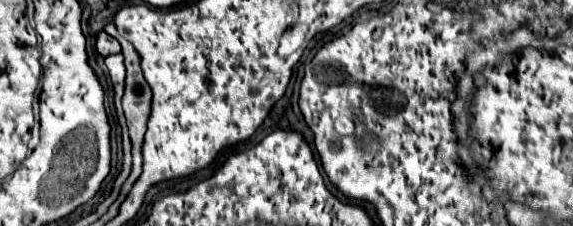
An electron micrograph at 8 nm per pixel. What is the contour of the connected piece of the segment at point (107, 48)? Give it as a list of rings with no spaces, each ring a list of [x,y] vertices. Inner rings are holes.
[[[99,32],[99,34],[97,34],[97,44],[95,44],[95,48],[97,48],[97,52],[99,52],[103,58],[109,56],[109,54],[119,54],[119,52],[121,52],[119,42],[117,42],[115,38],[111,38],[109,34],[105,34],[105,32]]]

